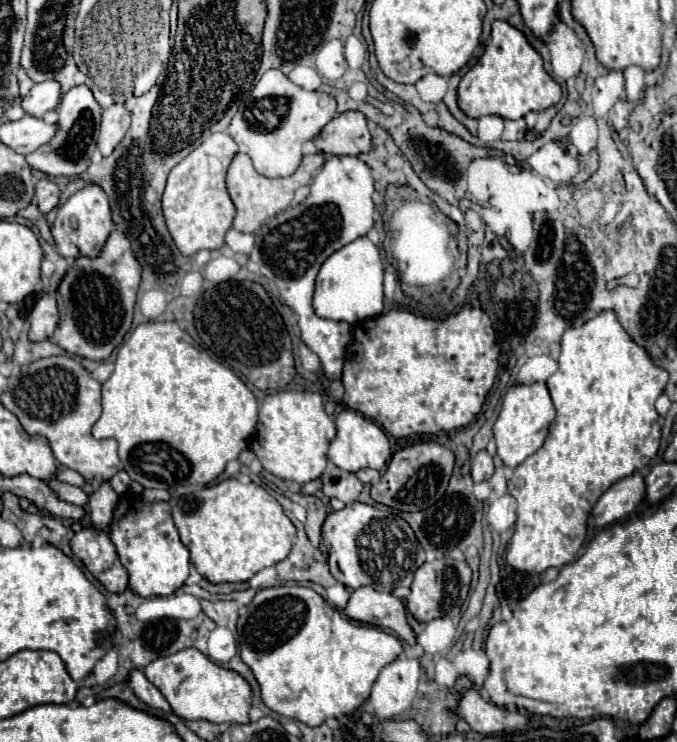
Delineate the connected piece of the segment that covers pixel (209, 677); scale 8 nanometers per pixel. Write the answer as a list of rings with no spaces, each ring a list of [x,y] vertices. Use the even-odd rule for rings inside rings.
[[[186,648],[186,650],[180,650],[172,656],[158,658],[144,668],[144,674],[164,694],[164,698],[172,706],[172,712],[176,716],[184,718],[184,720],[208,720],[208,722],[216,722],[216,724],[248,724],[250,722],[248,720],[248,712],[252,708],[252,688],[250,688],[250,684],[238,672],[218,666],[216,662],[208,660],[196,648]]]

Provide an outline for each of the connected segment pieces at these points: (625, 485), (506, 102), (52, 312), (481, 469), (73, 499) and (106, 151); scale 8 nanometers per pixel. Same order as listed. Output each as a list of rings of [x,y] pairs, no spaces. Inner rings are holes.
[[[632,474],[614,486],[610,486],[596,506],[590,512],[588,518],[588,528],[602,528],[612,524],[614,520],[620,520],[628,516],[646,496],[646,486],[644,478],[640,474]]]
[[[496,20],[492,24],[490,44],[486,46],[478,64],[474,64],[458,84],[458,106],[470,118],[496,114],[508,120],[518,120],[526,112],[546,110],[558,104],[560,96],[562,90],[546,74],[542,56],[528,44],[520,30],[502,20]]]
[[[42,296],[34,310],[28,316],[30,320],[30,332],[28,338],[30,342],[42,342],[48,340],[58,324],[58,308],[56,308],[56,298],[54,296]]]
[[[482,450],[472,458],[472,480],[474,482],[482,482],[488,480],[494,474],[494,464],[492,464],[492,456]]]
[[[56,478],[46,480],[46,484],[56,492],[56,496],[58,496],[60,500],[64,500],[64,502],[68,502],[68,504],[78,504],[78,506],[82,506],[82,504],[88,500],[88,496],[86,496],[78,486],[58,482]]]
[[[114,104],[102,112],[102,128],[96,140],[102,156],[110,156],[130,128],[130,112],[124,104]]]

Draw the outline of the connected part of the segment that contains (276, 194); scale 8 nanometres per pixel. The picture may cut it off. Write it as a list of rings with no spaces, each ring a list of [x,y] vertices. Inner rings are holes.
[[[236,154],[236,158],[232,160],[230,168],[228,168],[228,178],[226,178],[226,186],[230,192],[230,198],[236,206],[236,218],[234,218],[234,228],[238,232],[256,232],[262,222],[266,218],[276,216],[280,210],[284,210],[286,206],[290,206],[296,188],[300,186],[308,186],[314,178],[314,174],[318,172],[318,168],[324,164],[324,156],[322,154],[314,154],[314,156],[304,156],[300,168],[288,176],[288,178],[266,178],[262,174],[258,174],[252,166],[250,156],[246,154]]]

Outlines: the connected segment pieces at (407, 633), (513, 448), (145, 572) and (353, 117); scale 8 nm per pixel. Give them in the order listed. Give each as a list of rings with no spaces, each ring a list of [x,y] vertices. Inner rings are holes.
[[[370,586],[356,588],[350,594],[350,600],[344,608],[344,614],[352,620],[358,620],[358,622],[390,628],[408,644],[416,644],[414,632],[406,622],[406,608],[392,594],[378,592]]]
[[[536,382],[536,384],[528,384],[528,386],[512,386],[504,396],[502,410],[494,424],[496,450],[498,450],[498,456],[502,458],[504,466],[514,470],[528,456],[532,456],[544,444],[548,426],[554,420],[554,416],[556,416],[556,412],[554,412],[552,398],[548,394],[546,384]]]
[[[122,494],[110,524],[110,538],[130,576],[130,588],[140,596],[170,596],[186,582],[190,554],[180,542],[168,502],[144,502],[140,494]]]
[[[356,110],[338,114],[322,128],[314,144],[320,152],[336,156],[358,156],[362,152],[370,152],[372,142],[366,116]]]

